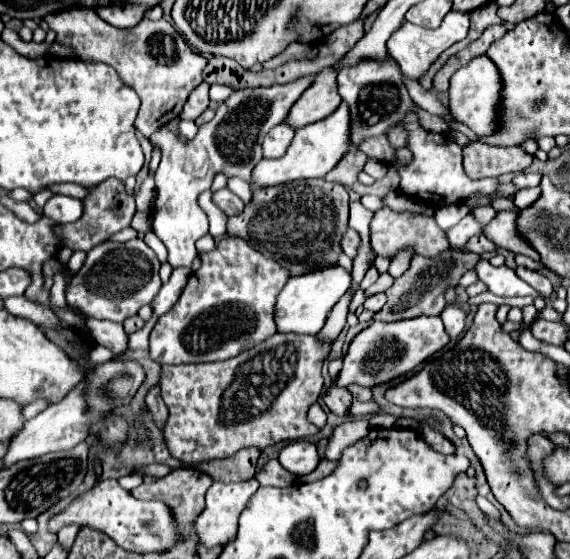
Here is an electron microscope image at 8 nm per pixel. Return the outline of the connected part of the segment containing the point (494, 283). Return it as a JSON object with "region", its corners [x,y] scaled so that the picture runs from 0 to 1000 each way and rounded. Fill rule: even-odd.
{"region":[[[840,465],[833,483],[840,490],[840,501],[847,501],[854,515],[872,530],[946,530],[925,504],[907,497],[904,483],[889,476],[868,479],[854,465]]]}

